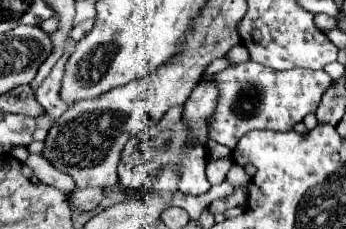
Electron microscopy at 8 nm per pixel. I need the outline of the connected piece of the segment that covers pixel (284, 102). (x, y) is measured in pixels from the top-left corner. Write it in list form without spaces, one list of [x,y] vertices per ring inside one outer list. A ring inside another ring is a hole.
[[[254,61],[232,65],[214,75],[218,87],[218,103],[208,119],[208,139],[234,149],[242,135],[254,129],[292,131],[296,123],[302,123],[308,113],[314,113],[324,91],[330,87],[326,71],[272,71]]]

